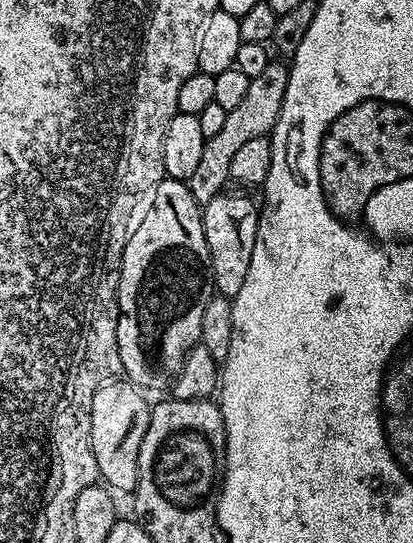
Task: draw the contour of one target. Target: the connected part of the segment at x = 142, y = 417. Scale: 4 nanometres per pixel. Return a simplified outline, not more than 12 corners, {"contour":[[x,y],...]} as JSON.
{"contour":[[130,380],[93,394],[91,445],[102,483],[137,486],[152,405]]}

